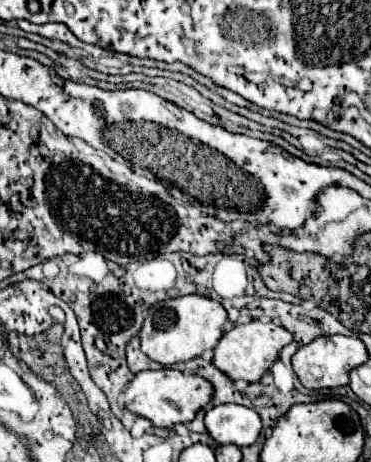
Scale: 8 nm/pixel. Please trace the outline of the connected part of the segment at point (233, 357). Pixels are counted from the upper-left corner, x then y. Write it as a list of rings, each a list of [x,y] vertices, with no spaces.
[[[250,320],[248,324],[238,324],[232,330],[228,330],[218,346],[214,348],[214,366],[220,368],[224,374],[228,374],[232,380],[246,380],[246,382],[258,382],[264,372],[272,366],[272,362],[278,358],[280,350],[292,342],[292,334],[270,322]]]

